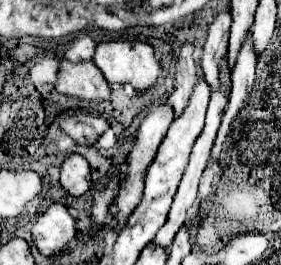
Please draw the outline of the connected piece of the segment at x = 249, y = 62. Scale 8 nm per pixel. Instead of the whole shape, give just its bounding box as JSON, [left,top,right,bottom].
[211,36,257,162]

